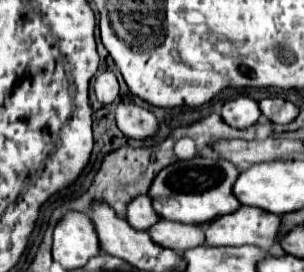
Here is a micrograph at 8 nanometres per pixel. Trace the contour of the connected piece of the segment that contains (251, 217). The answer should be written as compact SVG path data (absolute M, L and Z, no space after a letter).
M240 206L232 214L226 214L226 216L214 220L214 222L202 224L202 230L204 230L206 242L210 246L244 246L244 244L252 244L252 246L268 250L278 238L280 224L282 224L282 218L276 216L276 214L270 214L266 210L260 210L260 208Z

